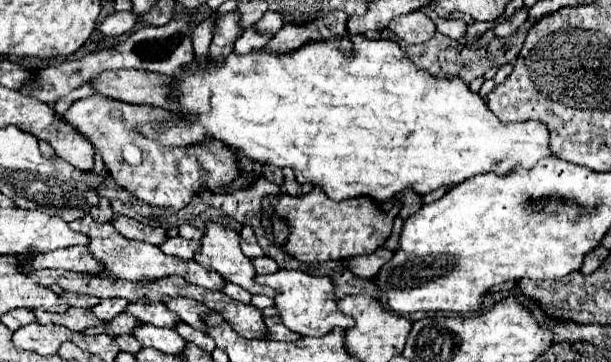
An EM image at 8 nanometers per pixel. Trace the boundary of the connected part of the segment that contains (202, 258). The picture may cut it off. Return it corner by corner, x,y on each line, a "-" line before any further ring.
205,222
201,248
195,256
195,262
219,272
225,280
239,284
252,295
265,293
276,296
277,292
270,287
266,289
258,285
255,278
255,268
251,260
241,252
239,234
231,228
225,228
217,222

